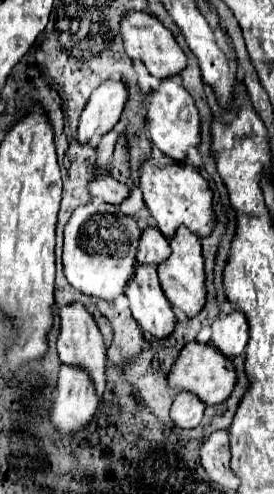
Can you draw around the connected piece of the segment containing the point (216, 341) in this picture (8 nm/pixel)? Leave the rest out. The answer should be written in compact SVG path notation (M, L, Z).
M234 311L212 323L212 345L230 357L238 357L248 343L248 321L242 311Z

